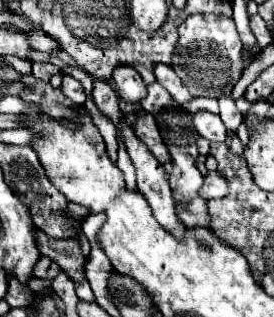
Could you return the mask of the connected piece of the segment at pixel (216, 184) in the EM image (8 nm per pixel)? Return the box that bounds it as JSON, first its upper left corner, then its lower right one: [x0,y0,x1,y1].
[199,171,227,201]

